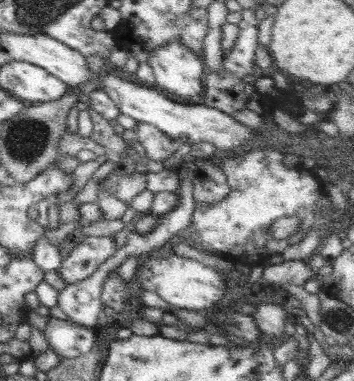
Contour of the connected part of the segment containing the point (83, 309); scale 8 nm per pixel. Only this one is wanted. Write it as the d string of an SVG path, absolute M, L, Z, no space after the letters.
M116 255L108 257L87 279L67 284L59 292L57 307L74 324L93 327L104 308L100 300L103 284L111 270L117 270L121 261Z

